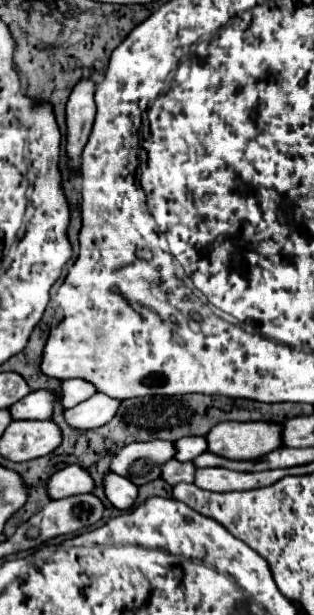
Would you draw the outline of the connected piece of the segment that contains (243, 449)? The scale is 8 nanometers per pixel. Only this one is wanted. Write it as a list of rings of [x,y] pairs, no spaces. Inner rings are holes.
[[[249,421],[249,423],[219,423],[207,433],[211,453],[229,459],[257,459],[281,445],[281,423]]]

